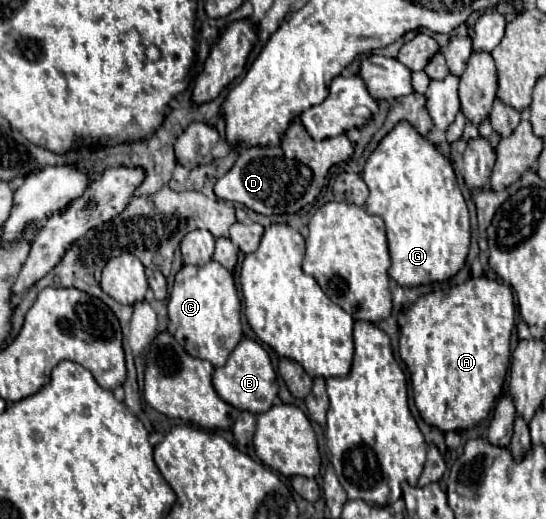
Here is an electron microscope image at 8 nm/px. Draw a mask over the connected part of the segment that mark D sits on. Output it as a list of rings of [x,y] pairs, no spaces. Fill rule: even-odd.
[[[292,121],[280,145],[244,147],[234,167],[222,179],[216,181],[214,193],[218,199],[242,203],[244,207],[260,215],[298,213],[302,207],[310,205],[318,197],[324,185],[324,177],[328,175],[328,169],[348,159],[352,153],[354,145],[346,135],[314,141],[300,121]]]

